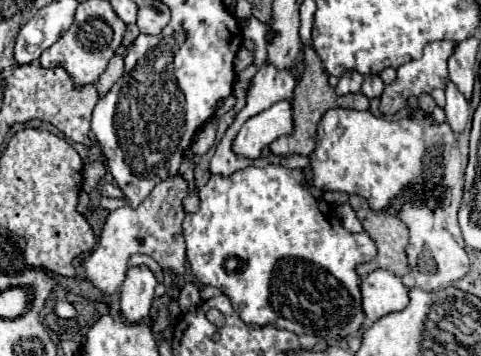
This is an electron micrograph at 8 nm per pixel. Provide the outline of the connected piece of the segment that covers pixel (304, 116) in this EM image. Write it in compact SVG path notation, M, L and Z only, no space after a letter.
M310 45L302 47L302 57L304 57L304 73L296 81L294 95L292 95L292 117L294 117L294 131L290 135L282 135L276 141L270 143L270 151L274 155L308 155L314 151L314 131L318 125L318 119L330 109L330 107L346 107L346 109L368 109L370 103L362 93L346 93L346 95L336 95L336 91L328 85L328 75L322 71L322 63L316 55L316 51Z

